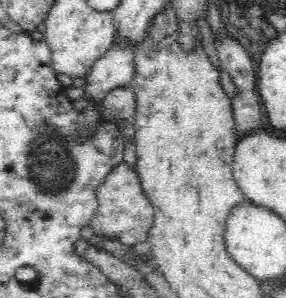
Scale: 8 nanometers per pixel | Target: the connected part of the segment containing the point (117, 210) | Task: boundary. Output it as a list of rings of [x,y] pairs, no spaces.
[[[122,161],[112,167],[104,181],[96,188],[98,207],[89,221],[95,236],[117,239],[120,243],[133,247],[147,239],[152,227],[154,209],[143,192],[137,171]]]

